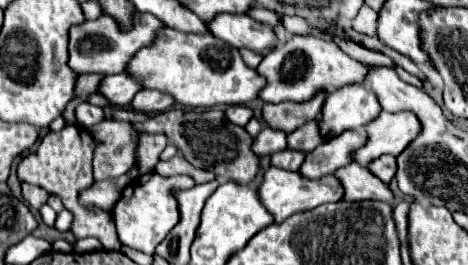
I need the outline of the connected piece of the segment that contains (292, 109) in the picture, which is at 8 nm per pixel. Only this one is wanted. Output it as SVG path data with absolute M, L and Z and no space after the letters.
M316 92L310 100L306 102L278 102L278 104L264 104L262 110L262 118L268 126L284 130L286 134L290 134L292 130L304 126L306 122L314 120L316 116L320 116L324 98L328 96L328 92Z

